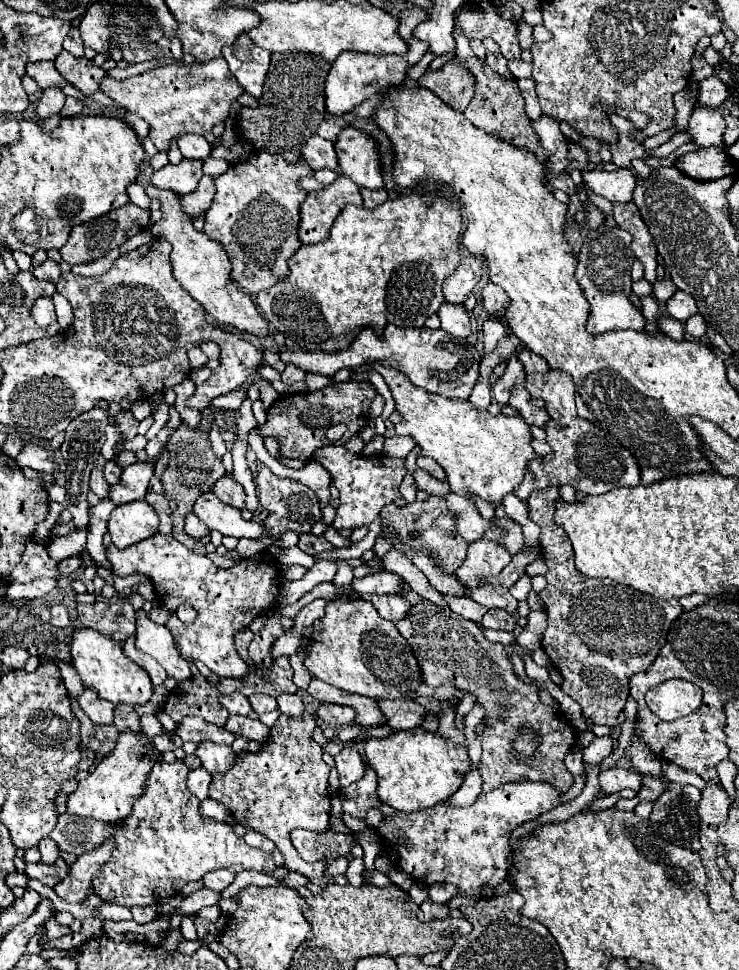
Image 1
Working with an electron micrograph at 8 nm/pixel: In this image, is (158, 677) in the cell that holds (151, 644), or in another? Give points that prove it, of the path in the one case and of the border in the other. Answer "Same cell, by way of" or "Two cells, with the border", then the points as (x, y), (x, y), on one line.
Two cells, with the border (134, 635), (135, 646), (141, 652), (155, 658), (167, 671), (168, 676)

